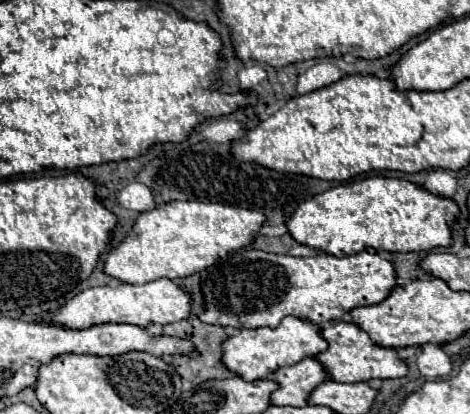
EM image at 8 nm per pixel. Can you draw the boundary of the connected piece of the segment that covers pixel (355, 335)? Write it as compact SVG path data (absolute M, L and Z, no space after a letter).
M330 322L320 328L322 338L328 342L328 350L316 354L314 358L322 364L330 380L336 382L368 382L368 380L382 380L382 378L402 378L408 372L406 362L396 358L394 348L374 346L366 332L362 332L352 322Z

